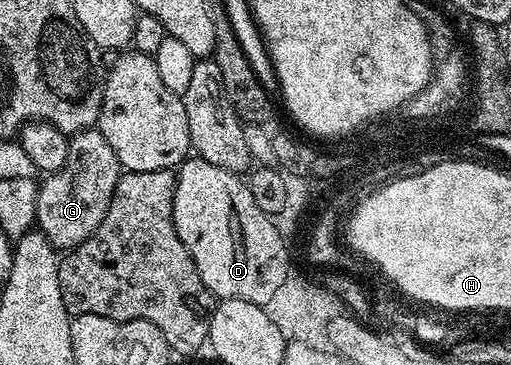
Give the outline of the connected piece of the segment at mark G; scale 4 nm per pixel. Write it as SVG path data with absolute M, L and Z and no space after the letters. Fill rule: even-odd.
M99 129L82 130L78 134L71 135L68 139L69 158L65 166L56 173L49 173L39 183L37 192L37 210L35 225L41 234L48 237L51 246L55 246L57 251L67 252L75 248L78 244L90 237L102 224L106 212L110 208L110 200L114 196L114 188L118 184L122 173L122 167L118 156L114 156L114 148L106 144L106 140L100 134Z

